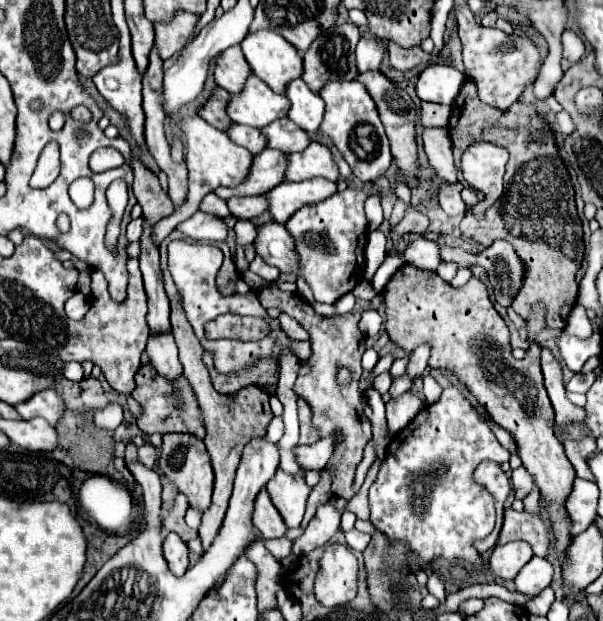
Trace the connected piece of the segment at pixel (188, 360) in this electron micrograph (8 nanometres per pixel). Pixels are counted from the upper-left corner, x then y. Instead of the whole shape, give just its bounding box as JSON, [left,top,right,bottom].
[160,230,274,548]

